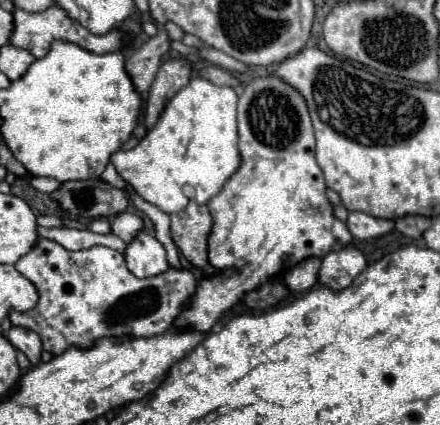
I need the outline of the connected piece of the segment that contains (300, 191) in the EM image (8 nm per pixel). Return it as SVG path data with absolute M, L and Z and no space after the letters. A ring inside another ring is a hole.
M270 75L250 81L238 99L238 137L242 163L236 173L224 183L222 191L206 203L214 221L208 235L208 263L214 267L214 275L204 275L198 281L196 293L172 323L176 331L188 329L210 333L210 329L238 301L242 301L246 293L256 291L266 281L278 277L282 273L282 267L292 269L308 257L322 259L330 251L342 251L352 241L348 227L334 217L332 205L326 199L324 177L314 159L312 121L306 101L294 87ZM228 269L232 273L224 275L224 271Z

